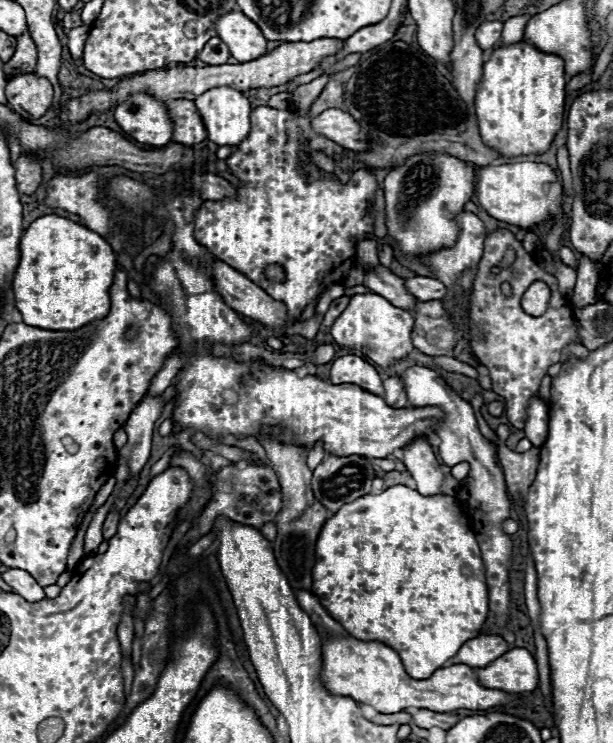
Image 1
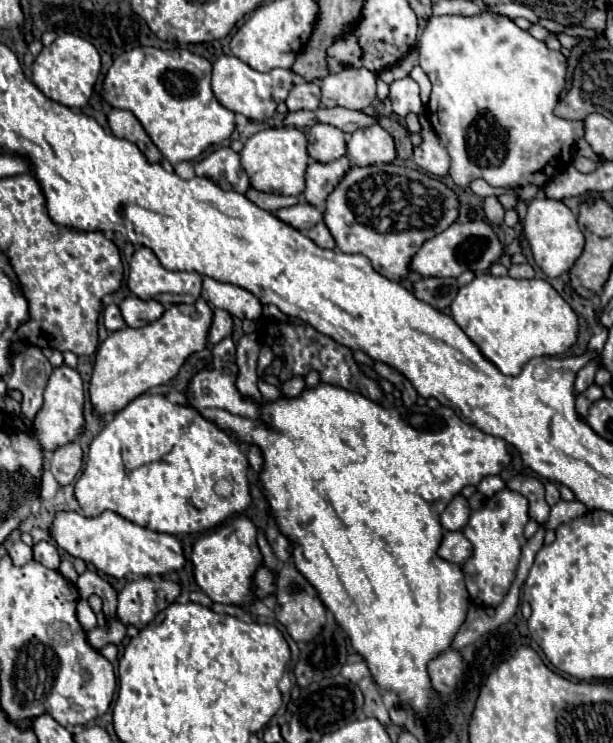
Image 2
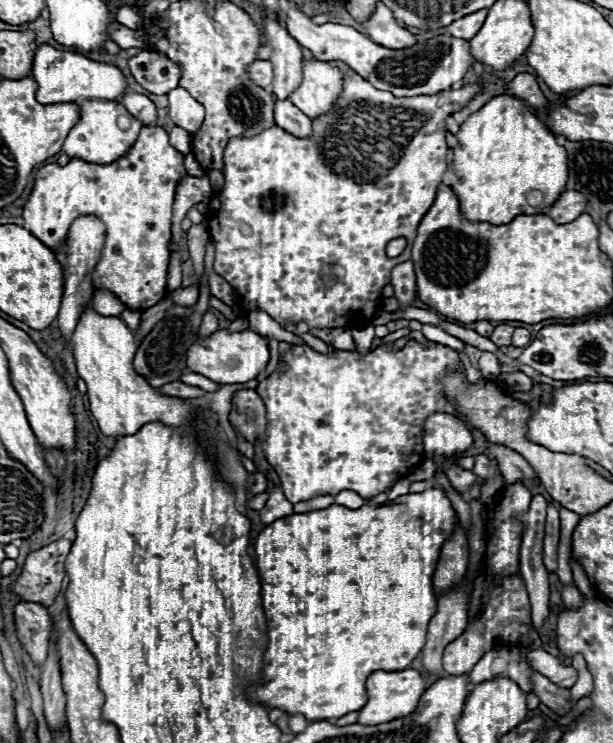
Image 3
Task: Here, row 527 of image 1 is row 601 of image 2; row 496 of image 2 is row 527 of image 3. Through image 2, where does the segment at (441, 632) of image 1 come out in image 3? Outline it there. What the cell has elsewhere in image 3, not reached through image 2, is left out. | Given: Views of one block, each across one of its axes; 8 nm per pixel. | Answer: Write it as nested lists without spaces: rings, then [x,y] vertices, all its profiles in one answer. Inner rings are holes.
[[[424,490],[418,494],[404,494],[392,502],[372,506],[364,504],[356,510],[344,508],[340,504],[332,504],[322,510],[312,510],[306,514],[292,514],[284,516],[272,524],[268,524],[256,538],[256,566],[262,582],[262,602],[264,602],[264,612],[266,612],[266,624],[268,624],[268,648],[264,652],[264,670],[262,670],[262,680],[258,686],[252,686],[248,690],[248,696],[256,702],[262,702],[270,708],[284,708],[286,712],[300,712],[308,720],[330,720],[330,718],[342,718],[350,712],[360,710],[366,700],[366,678],[376,672],[376,670],[404,670],[412,664],[412,660],[420,654],[426,642],[426,628],[430,618],[436,614],[436,594],[432,586],[436,562],[440,556],[442,544],[450,538],[454,524],[456,524],[456,512],[446,498],[442,490]]]

